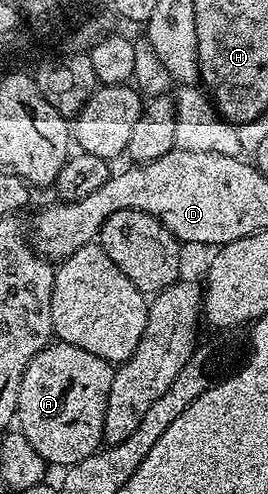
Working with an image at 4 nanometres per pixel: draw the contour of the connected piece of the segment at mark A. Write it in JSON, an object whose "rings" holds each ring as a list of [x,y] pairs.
{"rings":[[[62,343],[48,344],[46,349],[42,349],[32,359],[29,367],[25,367],[17,399],[17,429],[25,435],[25,439],[29,439],[29,443],[33,443],[37,455],[41,455],[41,459],[45,459],[48,466],[76,465],[81,463],[81,459],[89,459],[89,455],[96,453],[104,444],[105,407],[114,374],[112,362],[97,355],[89,355],[89,351],[81,351],[81,347]]]}

